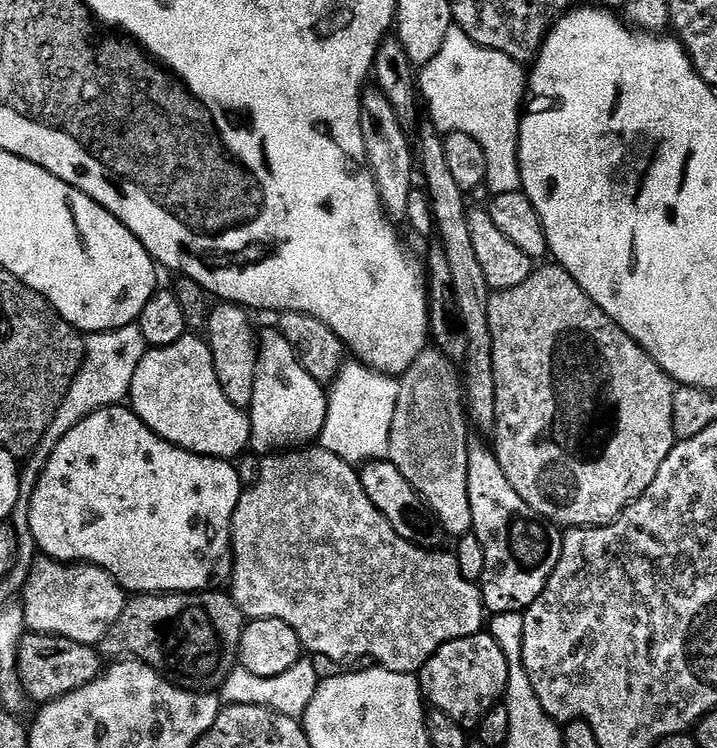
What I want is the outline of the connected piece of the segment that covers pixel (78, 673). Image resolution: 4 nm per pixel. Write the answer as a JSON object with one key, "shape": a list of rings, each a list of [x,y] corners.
{"shape":[[[28,632],[20,643],[16,670],[29,701],[37,700],[37,705],[43,706],[94,682],[102,671],[102,657],[93,645],[74,642],[65,636]]]}

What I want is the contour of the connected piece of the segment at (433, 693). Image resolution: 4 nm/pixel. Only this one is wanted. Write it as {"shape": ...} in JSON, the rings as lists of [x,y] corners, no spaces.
{"shape":[[[485,630],[446,642],[426,661],[418,673],[418,679],[425,701],[435,711],[450,714],[454,722],[469,730],[476,730],[482,718],[486,718],[488,711],[501,703],[508,691],[506,654],[491,631]]]}

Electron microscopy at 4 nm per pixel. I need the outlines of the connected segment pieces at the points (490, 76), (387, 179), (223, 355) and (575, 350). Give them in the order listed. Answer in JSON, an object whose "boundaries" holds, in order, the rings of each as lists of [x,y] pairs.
{"boundaries":[[[[453,26],[450,34],[446,34],[446,42],[438,56],[430,63],[423,65],[418,72],[418,92],[426,105],[426,116],[431,127],[441,134],[461,132],[470,134],[486,150],[490,188],[495,194],[521,191],[520,163],[518,162],[518,146],[520,145],[520,99],[526,96],[526,72],[514,58],[502,54],[493,48],[478,46],[470,34]]],[[[377,86],[365,87],[360,93],[360,121],[362,122],[362,138],[366,142],[366,156],[368,165],[374,174],[378,186],[380,200],[389,217],[396,222],[408,219],[410,194],[414,187],[412,175],[417,175],[418,160],[414,155],[414,144],[410,141],[410,133],[398,122],[398,114],[386,98],[381,88]]],[[[220,302],[211,309],[206,327],[208,349],[212,351],[212,357],[214,358],[214,370],[218,374],[218,386],[222,386],[222,394],[226,394],[226,398],[230,398],[230,402],[234,402],[234,406],[245,410],[252,407],[254,382],[256,381],[258,362],[260,361],[260,341],[258,331],[256,332],[255,326],[252,325],[252,316],[253,313],[249,309],[242,308],[239,304]]],[[[551,266],[552,268],[537,267],[522,282],[522,286],[513,286],[510,290],[493,292],[490,298],[490,334],[494,338],[494,382],[496,383],[496,444],[494,451],[500,465],[506,470],[506,478],[510,478],[510,484],[518,494],[528,503],[539,516],[544,517],[550,524],[555,524],[561,529],[570,528],[600,528],[603,524],[611,524],[631,506],[634,501],[658,478],[658,470],[662,470],[662,462],[670,454],[670,450],[676,445],[676,434],[674,432],[674,394],[678,387],[675,380],[666,374],[666,370],[642,350],[622,326],[618,326],[570,278],[565,268]]]]}

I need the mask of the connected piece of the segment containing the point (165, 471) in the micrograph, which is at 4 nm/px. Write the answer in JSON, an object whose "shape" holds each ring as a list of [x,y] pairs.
{"shape":[[[128,406],[103,408],[90,414],[50,454],[44,463],[44,472],[40,476],[38,486],[34,490],[34,498],[30,502],[30,530],[34,534],[37,549],[49,560],[65,562],[87,562],[97,564],[106,570],[124,587],[128,594],[155,594],[158,592],[206,592],[217,586],[224,586],[232,578],[232,519],[240,501],[242,481],[235,463],[219,460],[213,456],[199,456],[190,450],[180,448],[177,444],[166,442],[138,414]]]}

